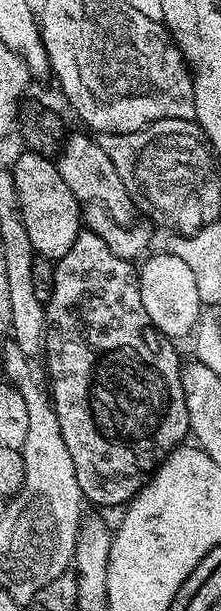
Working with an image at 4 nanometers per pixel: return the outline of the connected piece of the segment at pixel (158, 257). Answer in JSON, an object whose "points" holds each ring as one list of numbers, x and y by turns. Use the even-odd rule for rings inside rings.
{"points":[[159,250,155,256,147,255,138,268,138,281,140,298,144,298,144,310,148,310,148,318,152,318,155,328,163,336,186,336,190,331,191,335,199,327,204,306,200,302,196,278,189,266,181,258,176,258,176,254]]}

